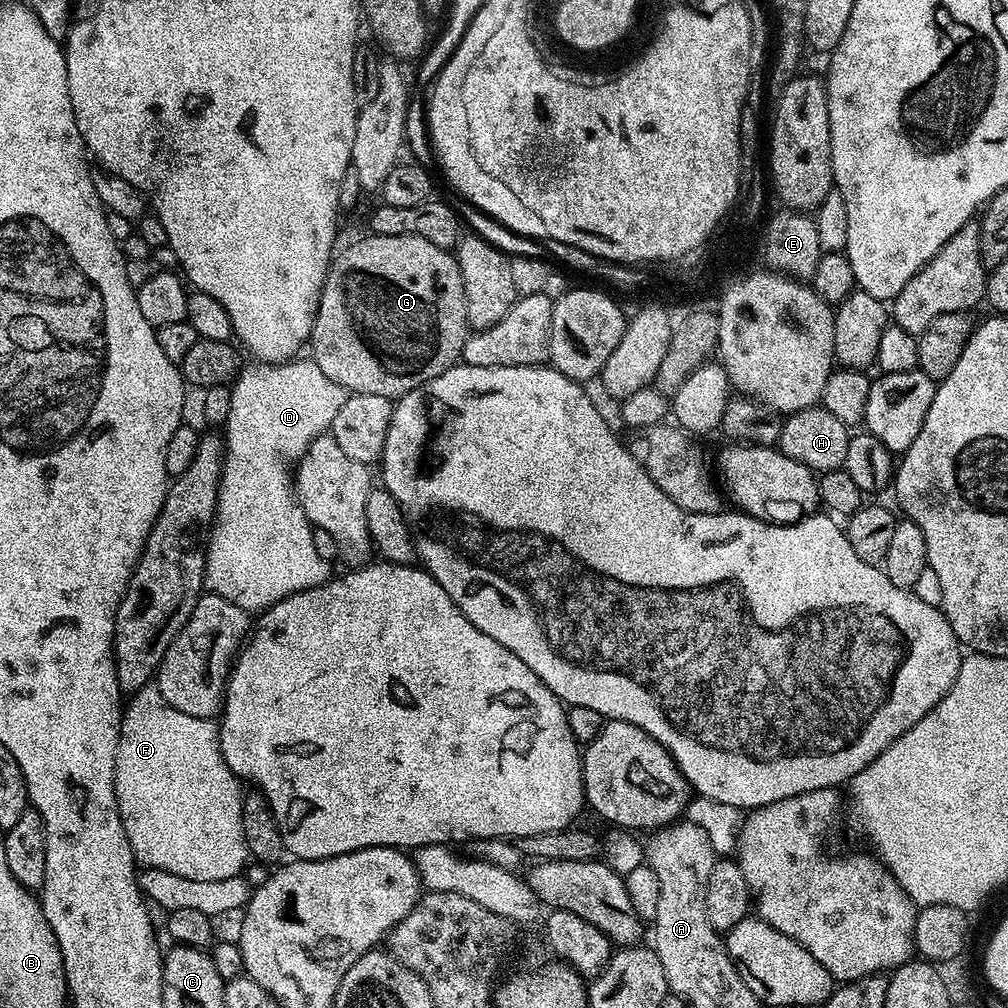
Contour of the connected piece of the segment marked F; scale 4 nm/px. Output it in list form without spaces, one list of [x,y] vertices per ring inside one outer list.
[[[150,683],[145,688],[140,689],[131,697],[131,700],[132,702],[129,706],[127,703],[120,717],[120,741],[116,755],[116,801],[120,806],[120,817],[137,861],[145,869],[157,868],[158,870],[169,871],[170,874],[193,879],[194,882],[215,882],[219,879],[240,876],[250,860],[246,834],[242,824],[246,792],[245,789],[240,789],[242,787],[240,777],[233,774],[230,766],[224,761],[224,755],[220,749],[220,730],[217,721],[212,718],[194,718],[190,714],[182,714],[182,710],[174,710],[174,706],[170,706],[170,702],[166,702],[166,698],[162,698],[162,694],[156,689],[155,683]]]

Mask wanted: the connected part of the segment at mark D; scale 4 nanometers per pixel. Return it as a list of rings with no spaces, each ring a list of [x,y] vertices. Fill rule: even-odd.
[[[293,358],[287,362],[245,363],[231,381],[230,414],[226,421],[224,473],[220,476],[220,500],[216,503],[216,522],[208,539],[208,561],[204,583],[213,596],[234,602],[243,612],[260,614],[287,596],[330,579],[329,561],[323,560],[314,547],[314,525],[306,518],[296,499],[294,476],[288,464],[295,465],[308,447],[331,429],[338,410],[349,398],[349,391],[326,378],[311,358]]]

